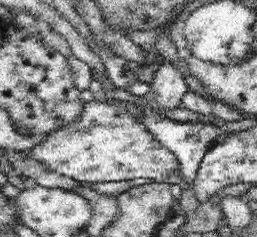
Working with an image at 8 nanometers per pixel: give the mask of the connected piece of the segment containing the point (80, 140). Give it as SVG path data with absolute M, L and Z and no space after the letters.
M93 98L87 100L80 120L47 134L31 149L21 152L19 158L90 186L98 181L163 178L178 163L176 155L165 149L125 108L119 104L99 103Z

